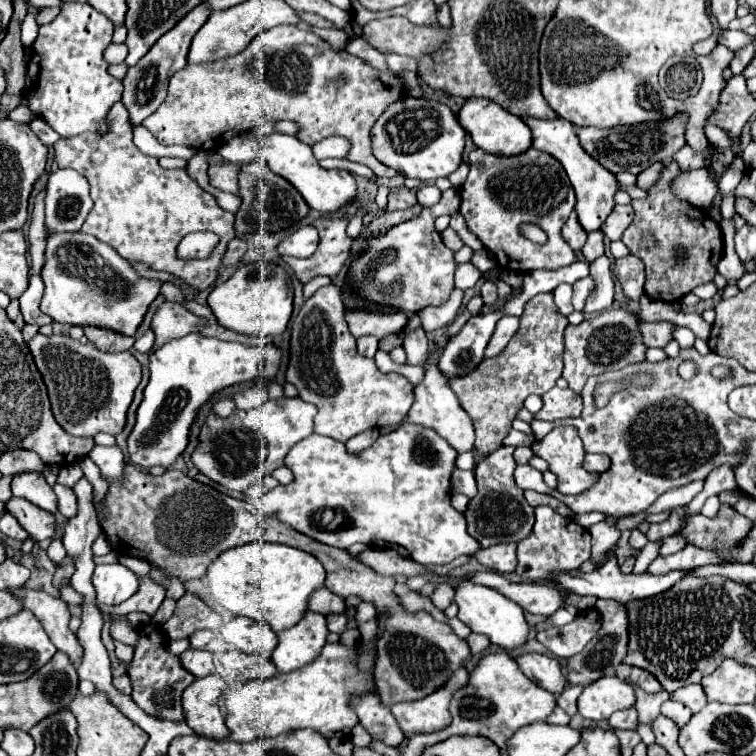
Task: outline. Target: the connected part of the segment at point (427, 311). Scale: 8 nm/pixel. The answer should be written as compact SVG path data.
M454 290L448 304L444 304L444 308L424 308L424 312L418 312L420 324L426 332L438 330L438 328L446 328L448 324L454 322L454 318L458 316L458 308L462 304L462 290Z

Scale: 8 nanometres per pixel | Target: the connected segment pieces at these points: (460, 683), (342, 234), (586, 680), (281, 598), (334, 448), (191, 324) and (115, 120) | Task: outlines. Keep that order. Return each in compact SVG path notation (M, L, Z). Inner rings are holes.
M460 668L452 680L440 690L434 692L432 696L426 696L424 700L418 700L416 704L394 704L392 714L396 716L404 736L414 736L414 734L430 734L444 730L450 722L450 700L452 696L468 684L468 672Z
M346 216L318 218L312 222L312 226L320 234L316 252L308 258L282 256L282 260L294 270L294 274L302 284L306 284L318 274L336 276L350 258L350 248L352 248L352 238L346 234L348 226Z
M598 600L594 608L600 608L600 612L604 612L604 624L600 632L594 636L594 640L590 640L590 644L586 644L586 648L580 654L568 660L568 670L570 670L566 676L568 684L588 686L602 676L614 676L616 668L622 664L628 652L628 610L626 606L616 600Z
M252 542L222 552L210 564L206 578L216 604L238 616L264 620L274 632L282 632L302 620L308 610L308 598L324 586L326 572L322 564L304 550L272 542Z
M410 422L390 434L380 435L372 446L354 456L346 452L344 443L312 433L294 444L286 456L286 466L294 472L294 482L276 486L272 492L264 494L262 512L328 546L348 548L362 542L368 546L404 548L406 556L420 564L446 566L454 558L462 554L472 556L480 548L466 532L464 514L450 504L450 476L456 468L456 456L458 452L436 430Z
M166 300L164 304L160 304L152 318L152 330L156 334L154 348L158 348L164 340L180 338L190 332L200 332L204 326L206 326L204 318L188 312L182 304Z
M116 102L112 106L112 112L108 114L108 122L112 124L108 134L80 134L72 138L60 138L54 144L56 150L56 164L60 168L72 168L80 174L84 174L92 186L90 196L94 200L94 208L88 214L88 218L82 224L84 234L92 234L98 240L110 244L122 258L126 260L138 260L148 264L154 270L166 270L188 284L192 284L196 290L206 290L218 280L220 264L226 252L228 242L236 236L234 230L234 214L224 212L212 194L204 192L190 176L186 176L186 170L164 170L158 164L158 158L146 156L138 150L138 146L132 142L132 124L128 120L128 110L124 108L122 102ZM190 232L214 232L220 236L220 244L212 252L208 260L192 260L192 262L182 262L176 258L176 246L180 240L190 234Z

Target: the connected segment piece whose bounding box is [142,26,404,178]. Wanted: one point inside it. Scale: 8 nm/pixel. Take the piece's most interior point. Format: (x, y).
(330, 93)

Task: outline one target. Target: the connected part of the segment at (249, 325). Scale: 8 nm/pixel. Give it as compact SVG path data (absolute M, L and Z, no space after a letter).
M254 262L240 266L232 278L212 288L208 306L218 324L228 330L252 336L280 336L286 330L293 312L294 297L288 282L288 274L280 264Z

